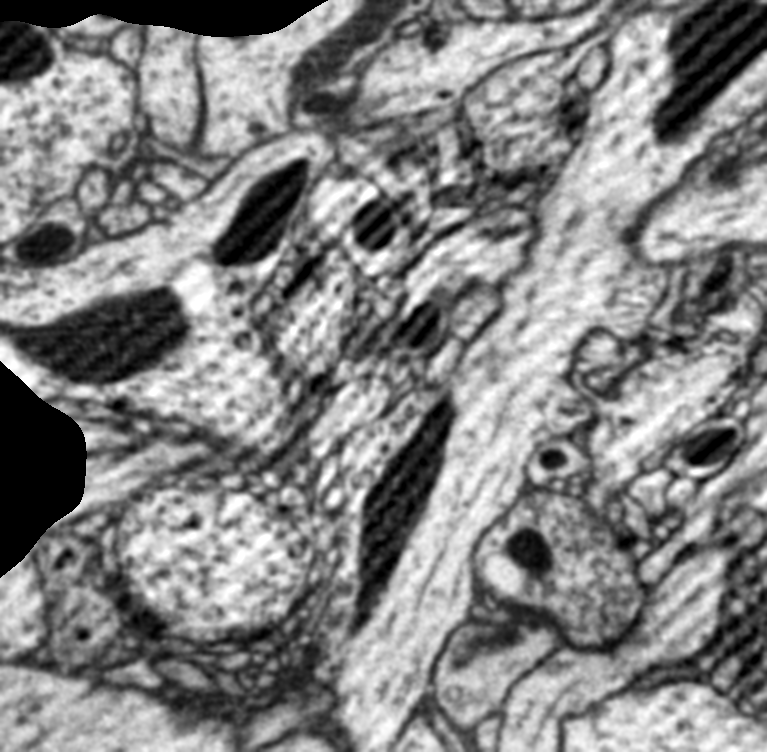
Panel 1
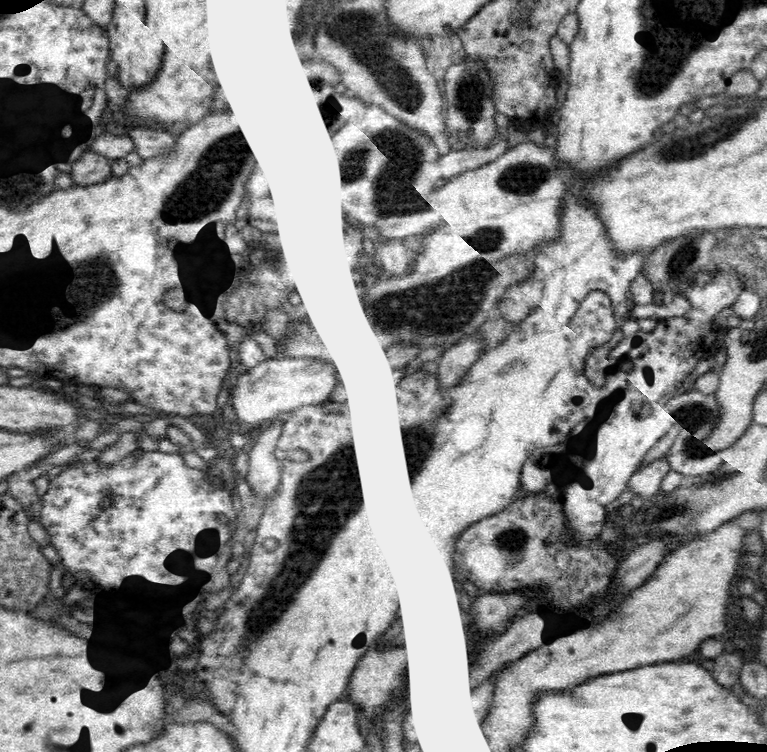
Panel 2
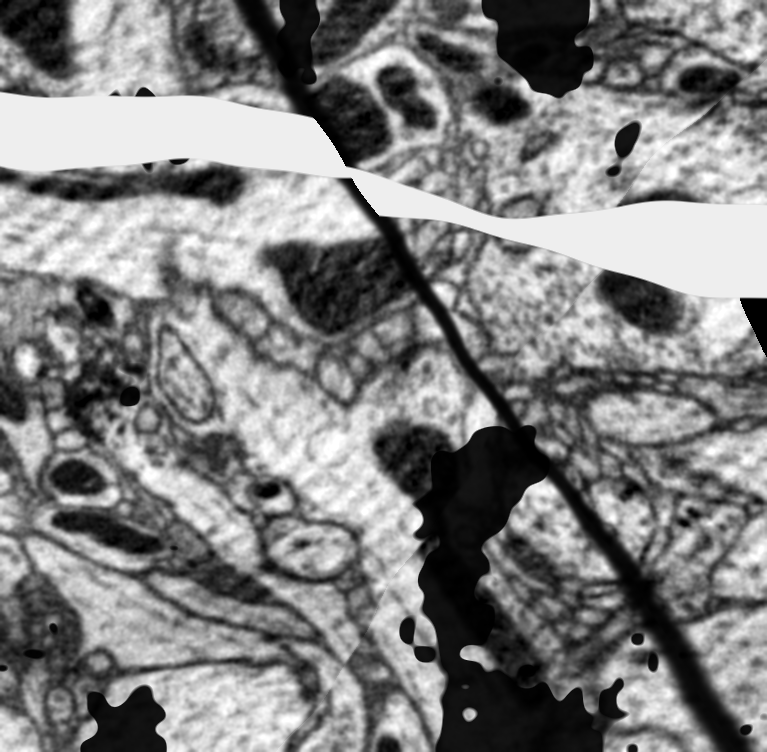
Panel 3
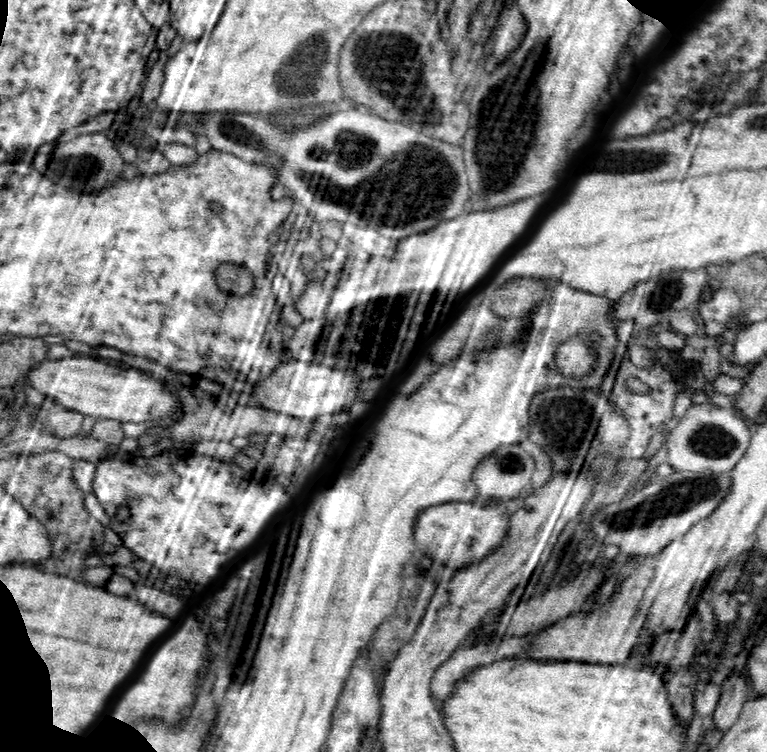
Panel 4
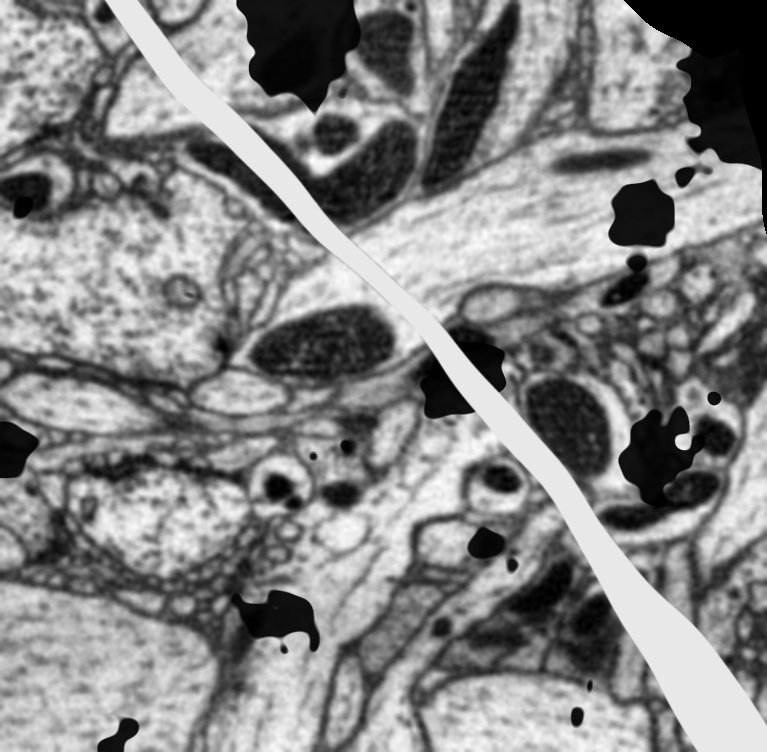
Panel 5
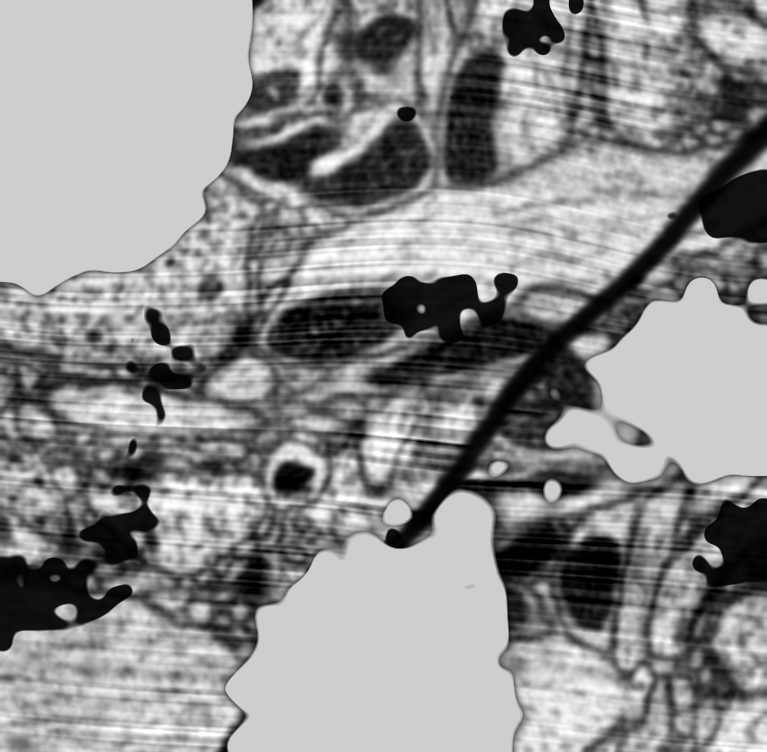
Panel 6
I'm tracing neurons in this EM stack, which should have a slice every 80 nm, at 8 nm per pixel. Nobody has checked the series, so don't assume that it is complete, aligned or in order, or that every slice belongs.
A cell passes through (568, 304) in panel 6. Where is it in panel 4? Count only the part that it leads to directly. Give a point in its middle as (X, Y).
(518, 296)

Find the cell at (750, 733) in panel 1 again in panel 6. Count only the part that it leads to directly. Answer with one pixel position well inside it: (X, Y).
(527, 704)

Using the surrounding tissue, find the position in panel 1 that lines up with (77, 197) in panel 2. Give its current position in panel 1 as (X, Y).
(118, 250)

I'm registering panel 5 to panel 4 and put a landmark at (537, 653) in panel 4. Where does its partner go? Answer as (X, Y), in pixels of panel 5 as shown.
(526, 673)

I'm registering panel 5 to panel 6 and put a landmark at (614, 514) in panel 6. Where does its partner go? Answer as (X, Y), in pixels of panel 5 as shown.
(647, 546)

